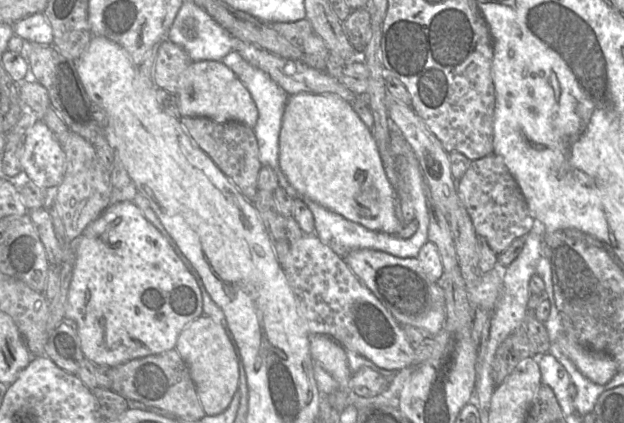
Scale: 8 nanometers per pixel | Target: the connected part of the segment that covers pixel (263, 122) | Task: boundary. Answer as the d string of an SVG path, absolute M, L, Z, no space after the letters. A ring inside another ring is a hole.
M229 52L221 60L221 62L229 67L240 79L250 93L258 109L258 120L253 128L253 132L255 133L257 139L259 160L262 166L268 166L275 171L278 178L278 185L282 187L291 197L293 197L293 199L304 198L300 194L296 194L291 184L285 181L284 174L279 166L279 135L282 127L285 107L288 102L288 98L291 95L288 95L264 71L249 64L238 52Z

